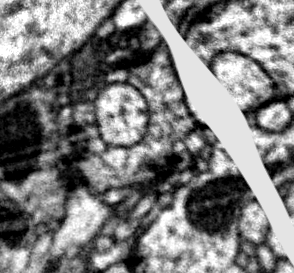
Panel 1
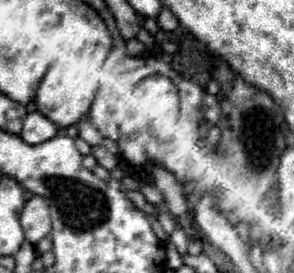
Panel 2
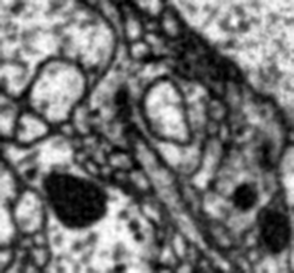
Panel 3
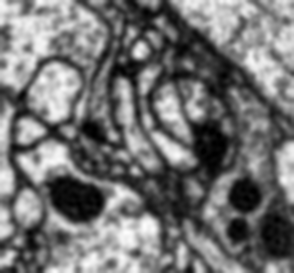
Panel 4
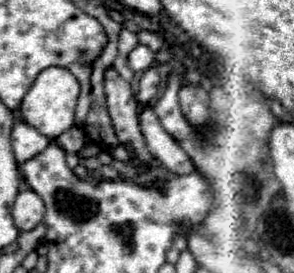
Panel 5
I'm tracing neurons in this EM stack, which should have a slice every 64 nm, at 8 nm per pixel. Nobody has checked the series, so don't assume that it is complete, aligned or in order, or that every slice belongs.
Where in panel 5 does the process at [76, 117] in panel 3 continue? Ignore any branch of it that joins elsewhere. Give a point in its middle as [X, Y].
[24, 23]

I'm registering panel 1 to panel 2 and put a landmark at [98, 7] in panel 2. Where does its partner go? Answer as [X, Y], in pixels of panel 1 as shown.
[191, 9]

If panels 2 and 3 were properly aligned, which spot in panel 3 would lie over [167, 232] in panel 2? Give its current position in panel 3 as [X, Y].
[161, 228]

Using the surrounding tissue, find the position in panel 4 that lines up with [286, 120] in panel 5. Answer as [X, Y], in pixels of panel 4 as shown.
[286, 128]

